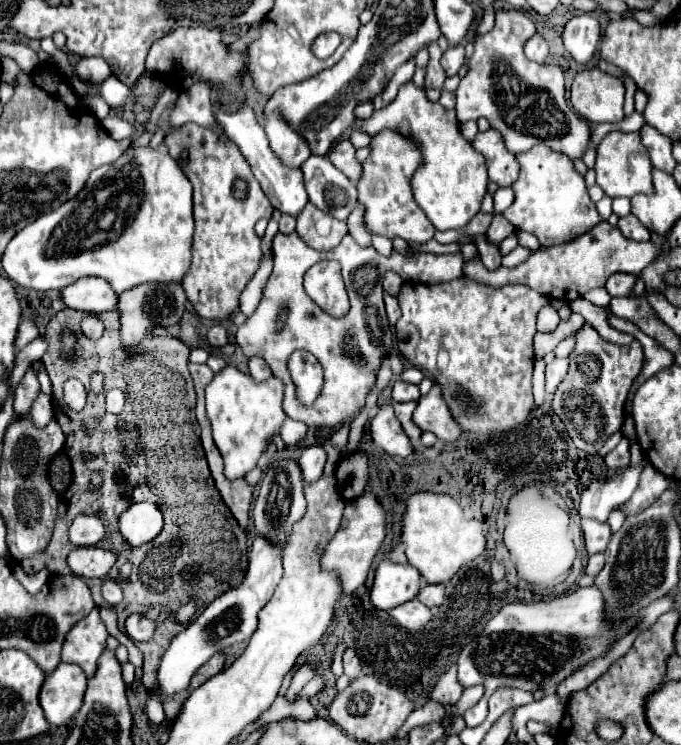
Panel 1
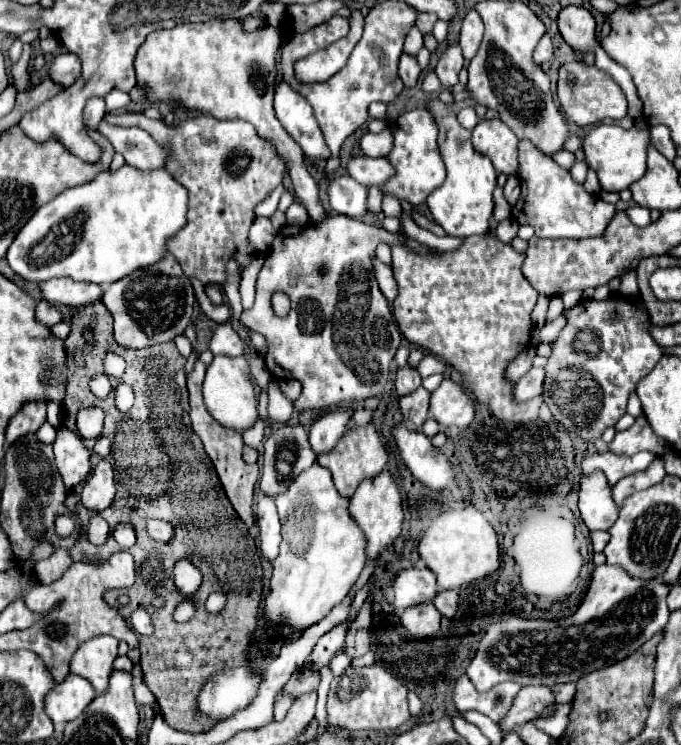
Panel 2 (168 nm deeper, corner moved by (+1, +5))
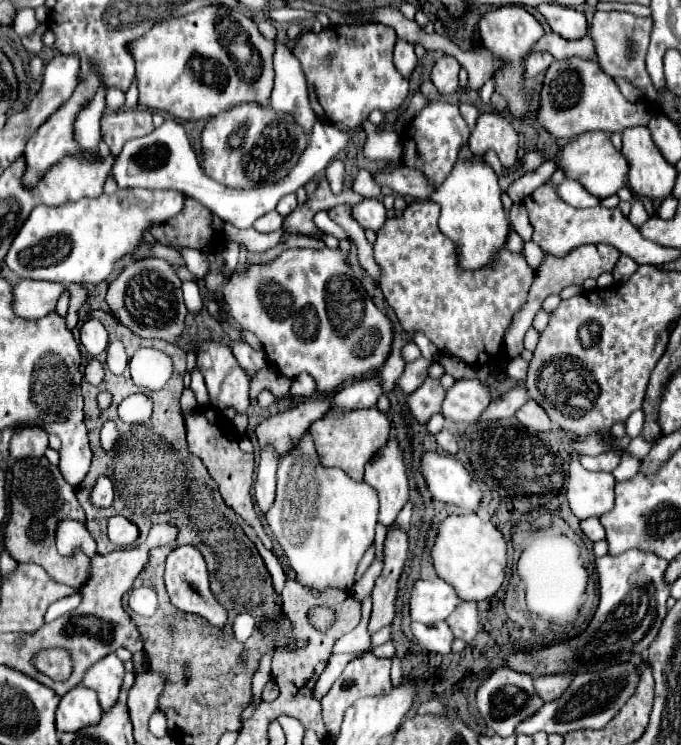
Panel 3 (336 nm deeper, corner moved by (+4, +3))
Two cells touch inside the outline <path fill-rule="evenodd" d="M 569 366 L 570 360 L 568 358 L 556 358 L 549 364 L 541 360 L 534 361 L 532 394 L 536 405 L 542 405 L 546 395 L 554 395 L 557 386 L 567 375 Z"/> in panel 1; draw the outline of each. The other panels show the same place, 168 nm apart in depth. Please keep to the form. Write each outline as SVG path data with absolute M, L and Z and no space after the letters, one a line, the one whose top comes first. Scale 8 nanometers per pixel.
M556 358L549 364L546 364L545 370L545 391L546 395L552 394L557 391L557 386L561 384L567 375L570 366L570 360L568 358Z
M541 360L534 361L534 371L532 375L532 394L534 395L534 402L536 405L542 405L546 397L545 370L546 362Z

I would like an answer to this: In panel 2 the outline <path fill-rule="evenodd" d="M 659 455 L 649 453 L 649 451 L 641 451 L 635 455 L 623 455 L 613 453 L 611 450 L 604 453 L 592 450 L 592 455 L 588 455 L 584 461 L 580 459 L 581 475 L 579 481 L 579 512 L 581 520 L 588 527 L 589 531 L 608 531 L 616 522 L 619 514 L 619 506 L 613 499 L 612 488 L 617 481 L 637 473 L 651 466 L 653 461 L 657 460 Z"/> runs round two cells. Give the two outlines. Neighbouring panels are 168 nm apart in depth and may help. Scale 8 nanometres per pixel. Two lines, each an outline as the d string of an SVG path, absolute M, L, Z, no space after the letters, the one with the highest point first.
M592 450L592 455L588 455L584 461L580 459L581 474L589 474L593 471L604 472L608 478L610 486L616 485L617 481L637 473L651 466L653 461L657 460L659 455L641 451L635 455L623 455L613 453L611 450L604 453Z
M599 470L581 474L579 481L579 512L589 531L608 531L616 522L619 506L613 499L613 486Z

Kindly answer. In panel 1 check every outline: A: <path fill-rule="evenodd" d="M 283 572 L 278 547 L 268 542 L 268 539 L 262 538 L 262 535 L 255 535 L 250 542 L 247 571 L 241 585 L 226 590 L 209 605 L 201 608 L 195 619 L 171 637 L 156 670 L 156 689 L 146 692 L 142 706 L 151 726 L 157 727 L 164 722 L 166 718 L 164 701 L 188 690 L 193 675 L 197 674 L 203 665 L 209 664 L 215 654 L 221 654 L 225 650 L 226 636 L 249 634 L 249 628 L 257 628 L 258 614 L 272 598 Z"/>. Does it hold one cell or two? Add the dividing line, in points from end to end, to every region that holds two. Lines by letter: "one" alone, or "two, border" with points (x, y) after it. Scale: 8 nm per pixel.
A: one

